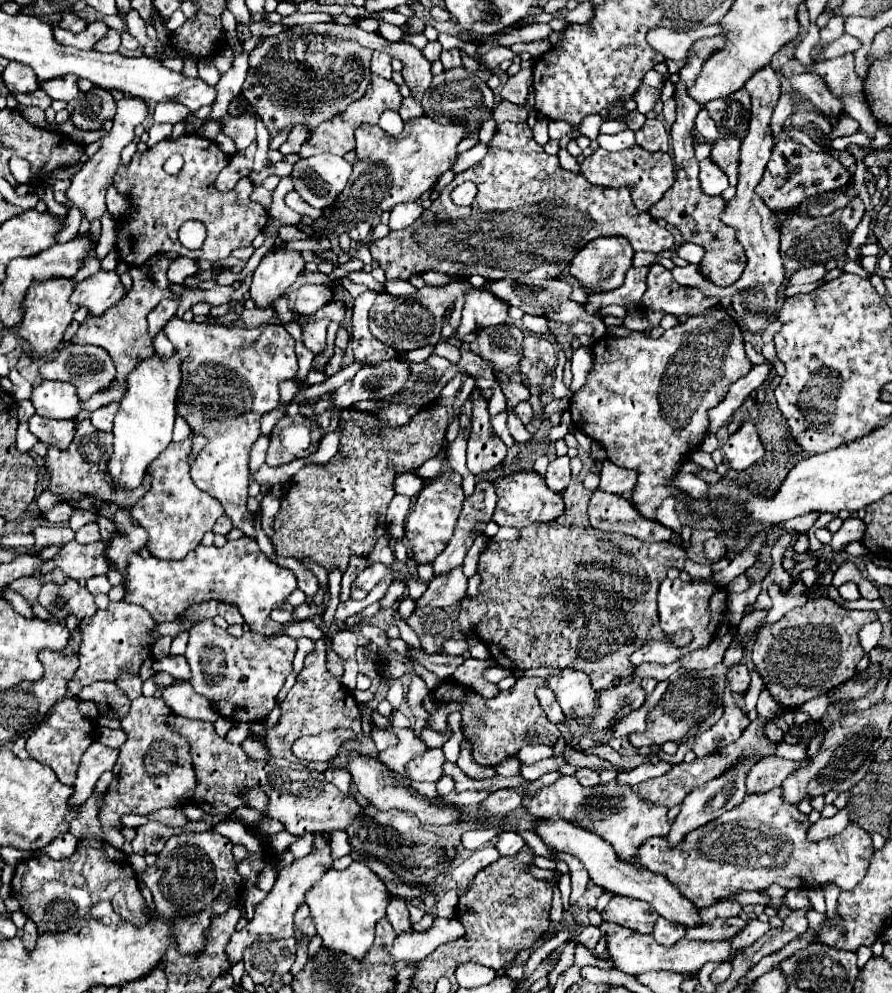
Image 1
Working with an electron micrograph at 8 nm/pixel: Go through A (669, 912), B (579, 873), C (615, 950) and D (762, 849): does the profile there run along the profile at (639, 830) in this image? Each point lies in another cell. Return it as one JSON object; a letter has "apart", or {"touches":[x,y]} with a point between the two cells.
{"A":{"touches":[588,831]},"B":"apart","C":"apart","D":{"touches":[648,839]}}

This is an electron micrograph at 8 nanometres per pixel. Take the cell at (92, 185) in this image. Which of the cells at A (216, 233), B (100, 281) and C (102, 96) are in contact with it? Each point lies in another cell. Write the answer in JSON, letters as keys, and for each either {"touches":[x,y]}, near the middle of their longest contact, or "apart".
{"A":{"touches":[115,174]},"B":"apart","C":{"touches":[115,110]}}

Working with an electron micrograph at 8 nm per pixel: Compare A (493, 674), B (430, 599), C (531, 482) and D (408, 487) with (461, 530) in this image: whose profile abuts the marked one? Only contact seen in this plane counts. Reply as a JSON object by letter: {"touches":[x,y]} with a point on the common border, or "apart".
{"A":"apart","B":{"touches":[447,573]},"C":{"touches":[496,499]},"D":"apart"}

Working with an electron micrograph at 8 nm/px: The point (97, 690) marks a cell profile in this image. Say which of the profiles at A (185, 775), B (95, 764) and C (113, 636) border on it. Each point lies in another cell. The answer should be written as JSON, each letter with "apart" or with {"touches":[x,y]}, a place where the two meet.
{"A":{"touches":[127,710]},"B":"apart","C":{"touches":[93,682]}}

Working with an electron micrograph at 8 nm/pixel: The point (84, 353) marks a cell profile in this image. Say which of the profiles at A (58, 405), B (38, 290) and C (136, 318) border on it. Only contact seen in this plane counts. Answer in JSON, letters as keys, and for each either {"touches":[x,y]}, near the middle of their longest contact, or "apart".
{"A":{"touches":[69,383]},"B":{"touches":[53,353]},"C":{"touches":[111,361]}}

